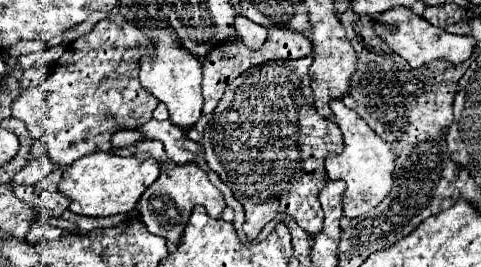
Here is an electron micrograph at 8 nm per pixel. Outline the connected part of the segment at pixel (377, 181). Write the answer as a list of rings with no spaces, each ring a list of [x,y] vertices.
[[[342,100],[330,102],[334,112],[334,122],[342,130],[344,136],[344,152],[338,156],[330,156],[326,160],[326,174],[330,180],[346,182],[346,198],[344,198],[344,216],[358,218],[366,214],[370,208],[376,208],[392,190],[392,172],[396,166],[396,152],[388,142],[384,142],[378,134],[370,130],[370,126],[350,108],[344,106]]]

